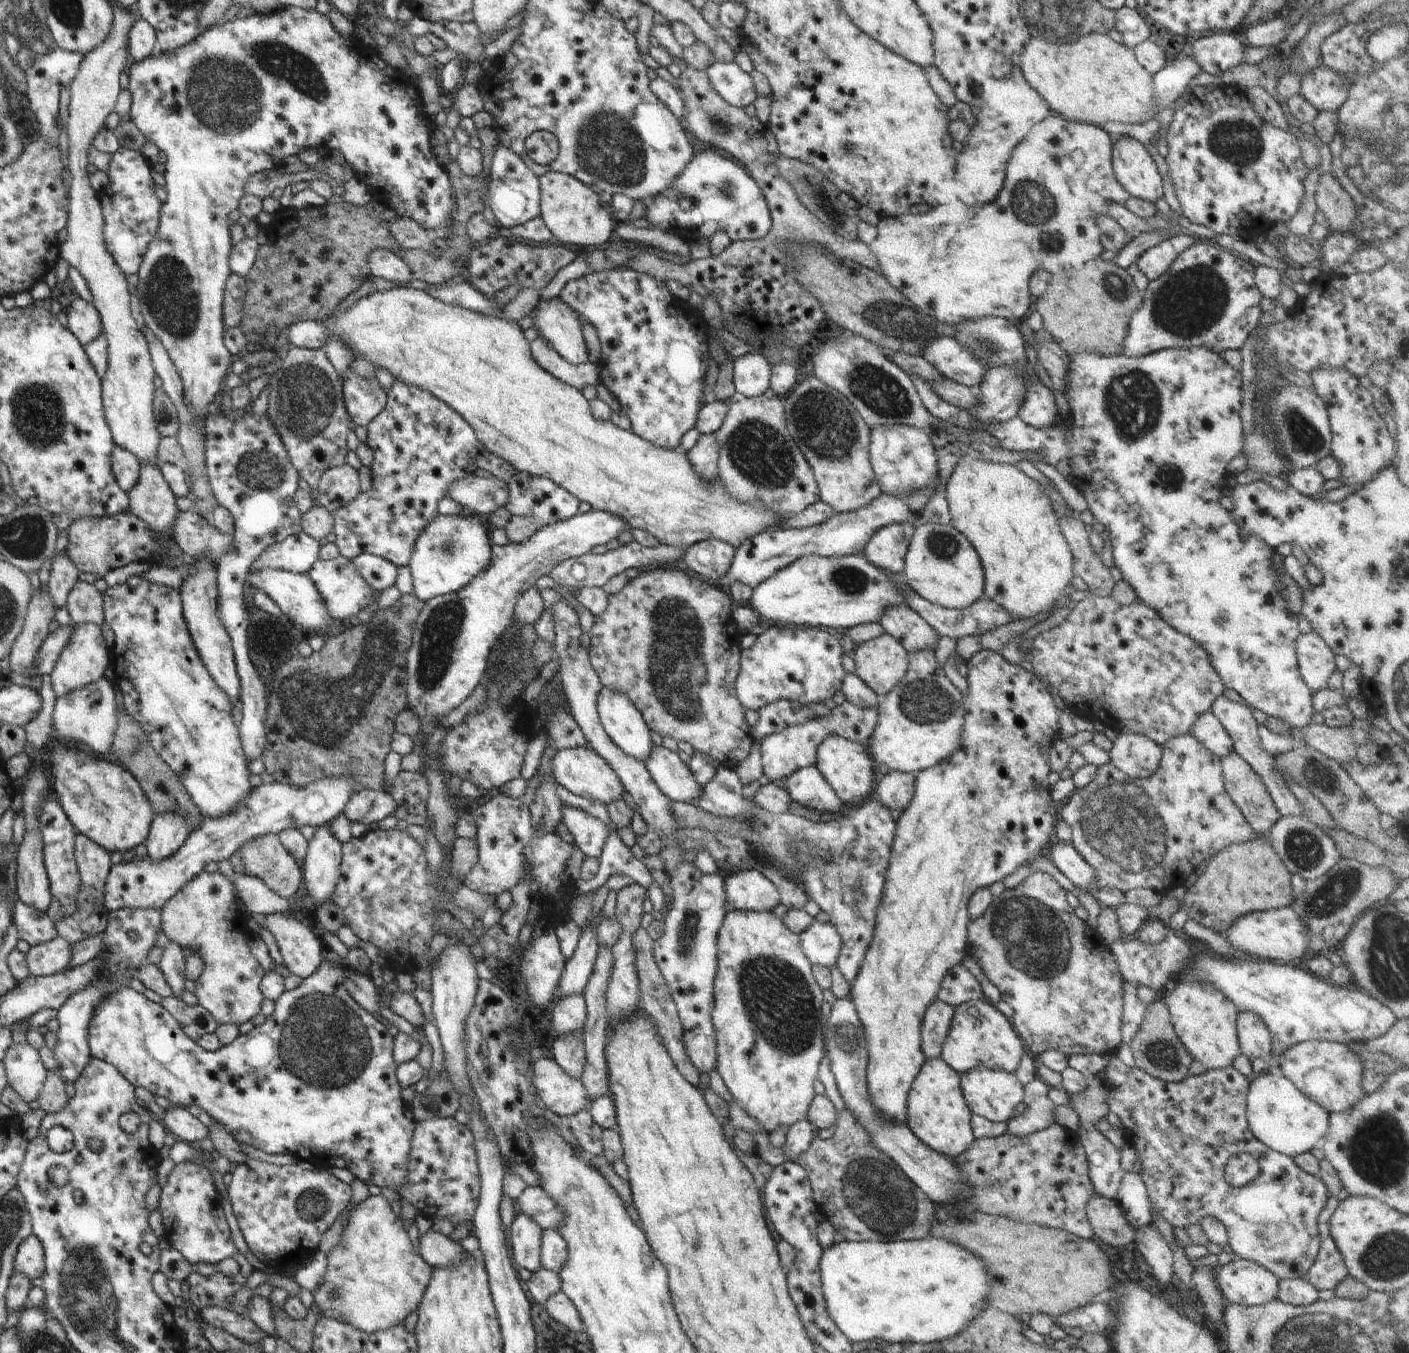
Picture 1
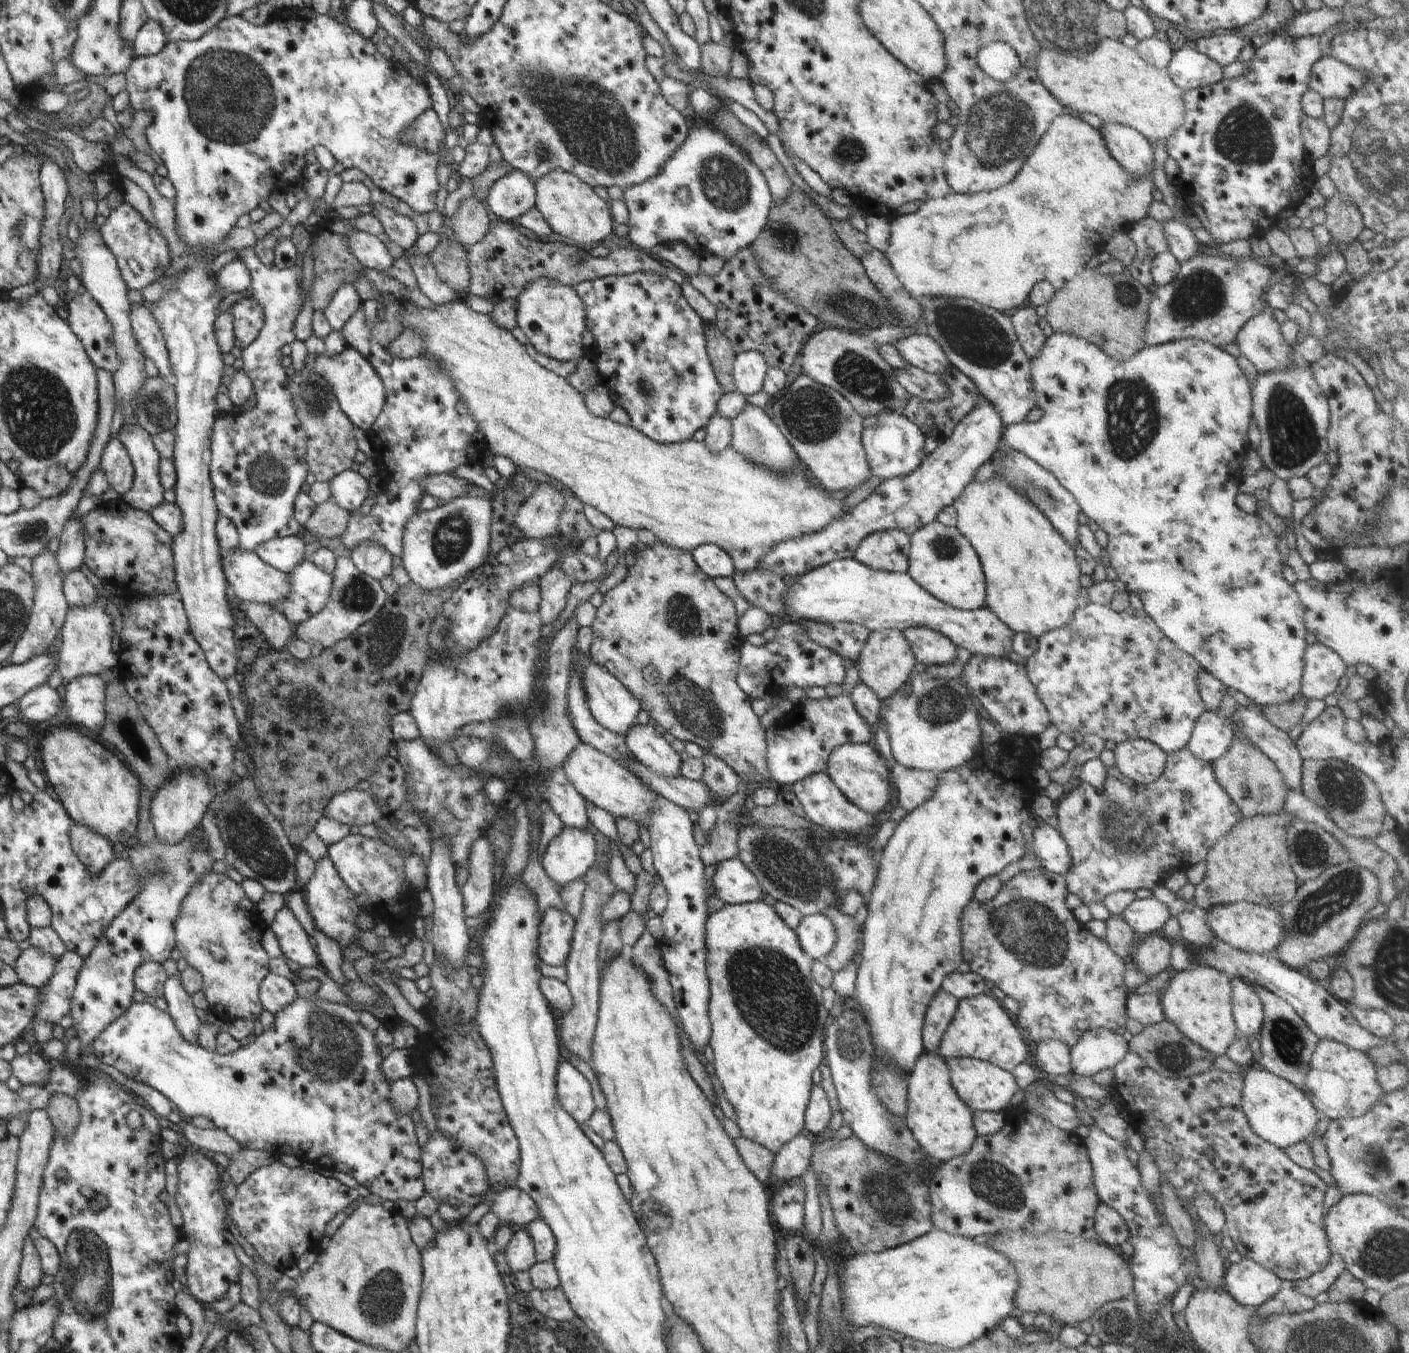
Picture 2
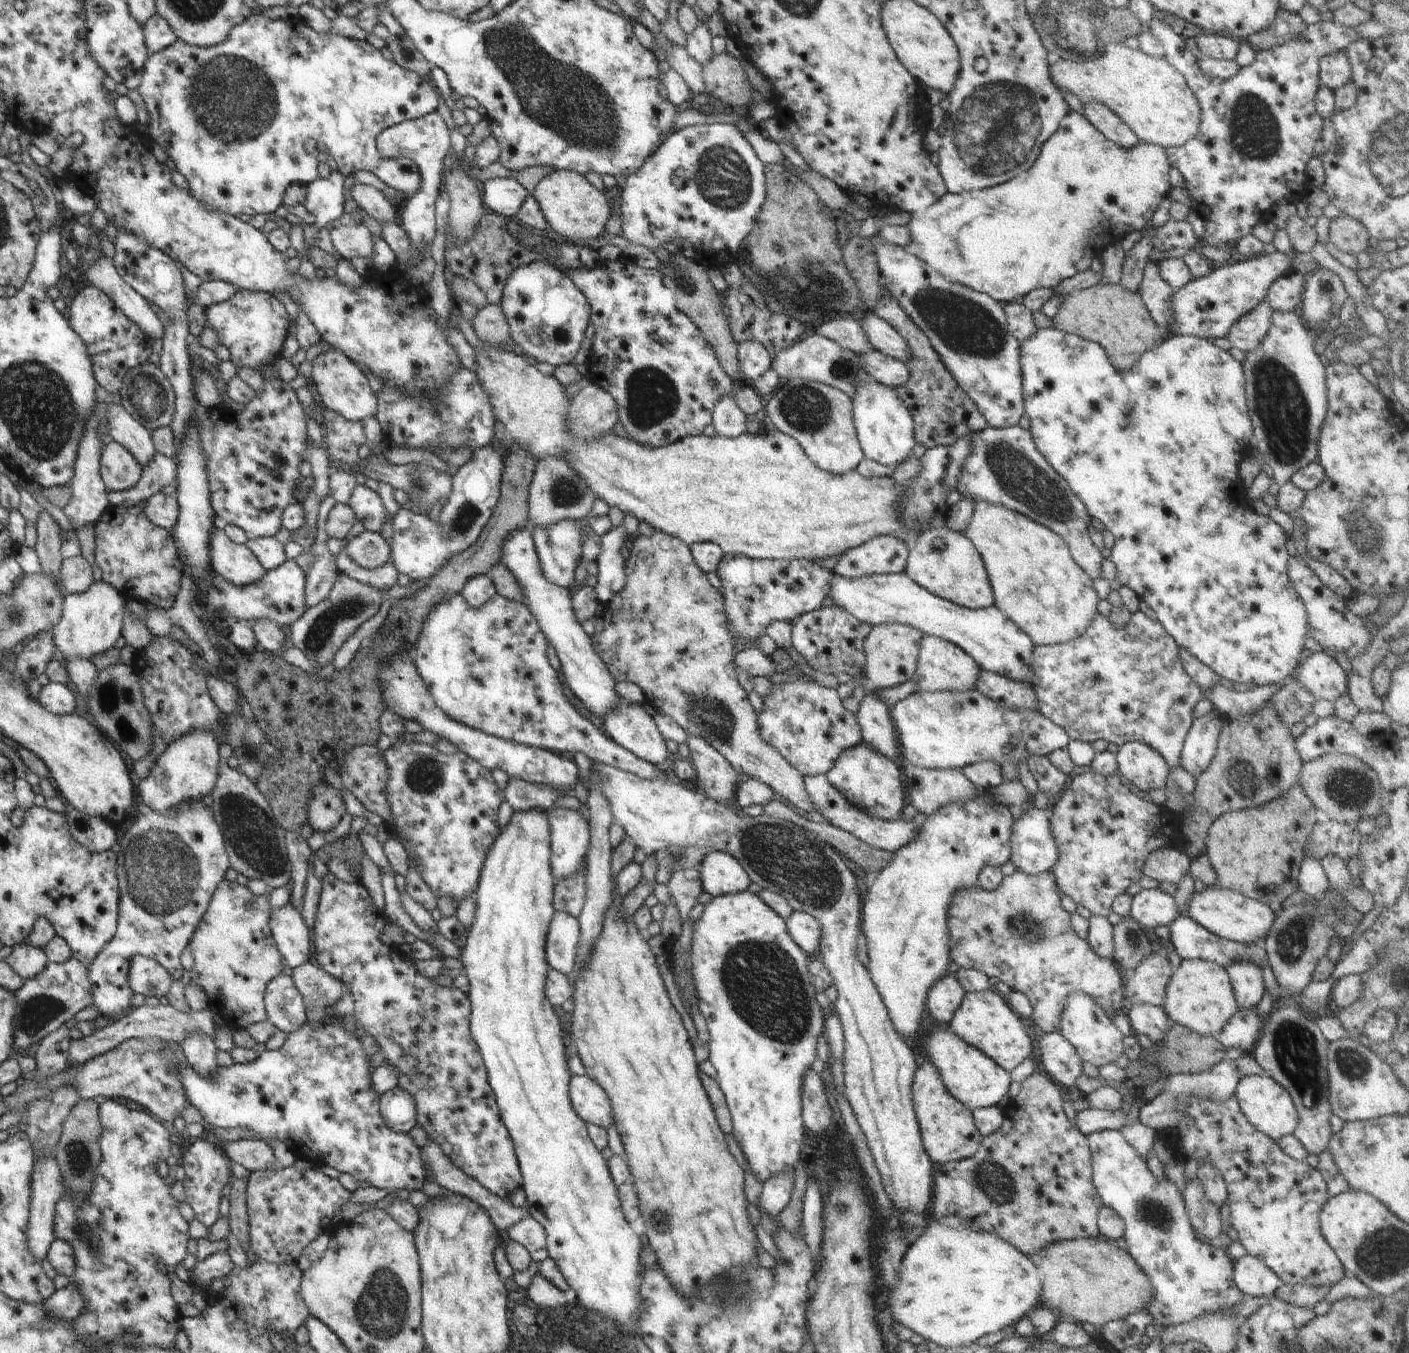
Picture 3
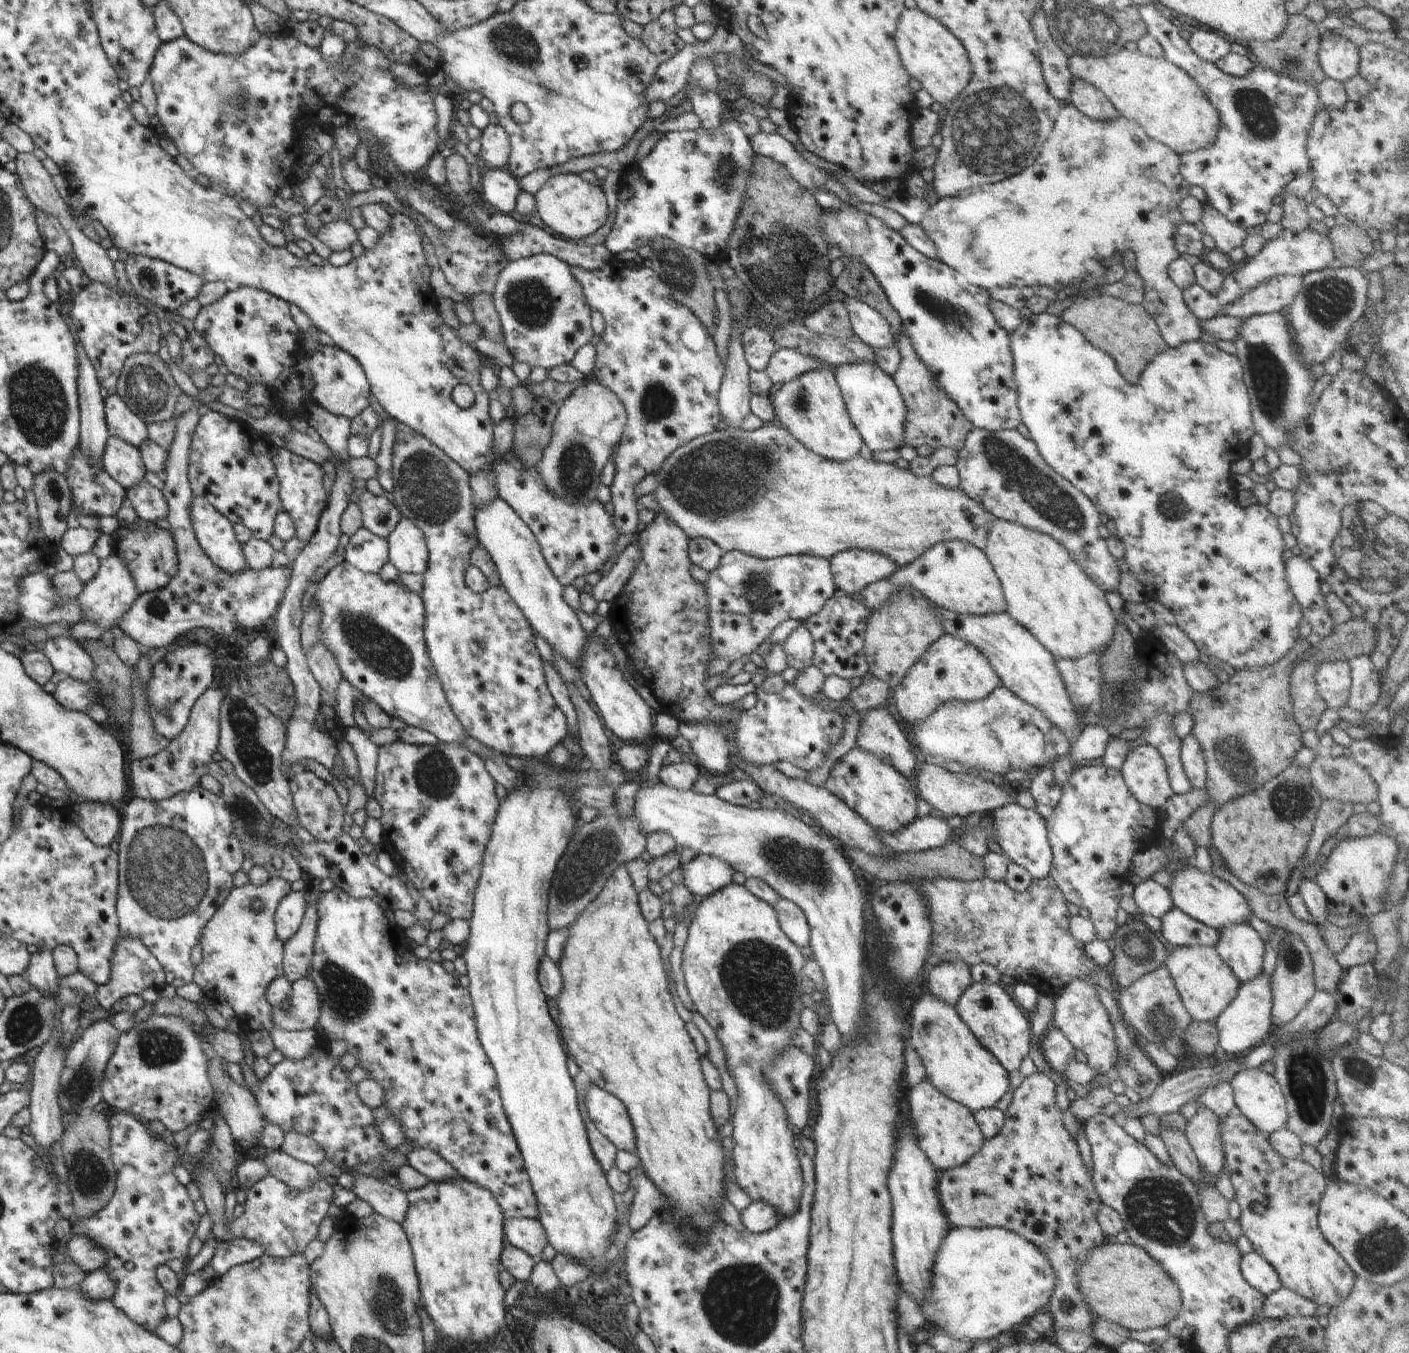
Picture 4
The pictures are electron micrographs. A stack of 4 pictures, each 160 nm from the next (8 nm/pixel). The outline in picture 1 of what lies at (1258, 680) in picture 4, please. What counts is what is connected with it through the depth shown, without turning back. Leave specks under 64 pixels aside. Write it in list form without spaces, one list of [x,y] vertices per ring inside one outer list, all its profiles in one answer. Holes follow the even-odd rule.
[[[1235,752],[1221,758],[1226,793],[1256,834],[1268,834],[1281,818],[1254,770]]]

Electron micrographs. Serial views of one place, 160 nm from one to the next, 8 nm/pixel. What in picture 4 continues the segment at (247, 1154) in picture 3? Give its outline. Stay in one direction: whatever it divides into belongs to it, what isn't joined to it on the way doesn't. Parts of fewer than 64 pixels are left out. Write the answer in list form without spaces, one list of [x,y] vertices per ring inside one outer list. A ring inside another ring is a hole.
[[[280,1149],[266,1151],[264,1158],[258,1157],[268,1168],[268,1175],[274,1176],[289,1188],[308,1190],[321,1178],[318,1170],[306,1162],[297,1160]]]

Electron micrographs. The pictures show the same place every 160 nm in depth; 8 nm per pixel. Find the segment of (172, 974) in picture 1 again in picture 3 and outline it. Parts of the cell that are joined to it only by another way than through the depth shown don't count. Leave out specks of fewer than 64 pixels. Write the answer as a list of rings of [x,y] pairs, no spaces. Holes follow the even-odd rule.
[[[192,1032],[188,1034],[186,1040],[178,1043],[187,1062],[204,1078],[212,1078],[216,1075],[216,1068],[219,1065],[216,1062],[216,1044],[214,1039],[208,1034]]]

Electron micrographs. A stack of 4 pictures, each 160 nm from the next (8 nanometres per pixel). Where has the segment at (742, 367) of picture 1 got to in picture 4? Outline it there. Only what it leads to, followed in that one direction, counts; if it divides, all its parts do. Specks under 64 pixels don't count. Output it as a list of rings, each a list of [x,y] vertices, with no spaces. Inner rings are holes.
[[[758,327],[746,328],[742,332],[744,360],[752,370],[764,371],[770,357],[778,349],[780,346],[776,346],[773,338]]]

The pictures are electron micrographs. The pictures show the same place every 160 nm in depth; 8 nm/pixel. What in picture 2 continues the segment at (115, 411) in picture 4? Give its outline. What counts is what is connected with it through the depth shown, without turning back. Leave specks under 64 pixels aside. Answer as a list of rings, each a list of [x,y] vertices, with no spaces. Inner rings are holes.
[[[137,423],[126,424],[118,432],[117,440],[126,446],[132,460],[135,476],[129,492],[120,496],[130,508],[150,512],[164,502],[164,491],[160,483],[160,454],[153,446],[150,434]]]

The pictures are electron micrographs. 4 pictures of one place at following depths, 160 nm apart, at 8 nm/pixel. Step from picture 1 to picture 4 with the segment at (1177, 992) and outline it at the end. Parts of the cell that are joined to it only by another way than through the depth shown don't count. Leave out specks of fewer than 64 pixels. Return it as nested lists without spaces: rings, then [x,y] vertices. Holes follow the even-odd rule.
[[[1175,947],[1167,954],[1164,967],[1170,973],[1178,994],[1194,1022],[1215,1022],[1235,999],[1240,982],[1214,947]]]

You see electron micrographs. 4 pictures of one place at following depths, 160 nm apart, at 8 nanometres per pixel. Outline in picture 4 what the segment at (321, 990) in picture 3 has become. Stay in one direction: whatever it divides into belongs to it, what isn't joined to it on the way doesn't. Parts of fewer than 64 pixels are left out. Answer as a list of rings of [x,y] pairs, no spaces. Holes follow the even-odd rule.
[[[307,976],[292,983],[292,994],[282,1006],[271,1006],[275,1026],[286,1031],[315,1030],[320,1018],[320,994]]]

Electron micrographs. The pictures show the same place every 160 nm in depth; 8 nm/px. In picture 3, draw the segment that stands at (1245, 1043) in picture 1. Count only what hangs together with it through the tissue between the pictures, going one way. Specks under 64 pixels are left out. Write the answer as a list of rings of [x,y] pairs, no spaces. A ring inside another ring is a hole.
[[[1250,960],[1230,962],[1225,970],[1232,984],[1238,1010],[1257,1008],[1266,991],[1263,984],[1263,970],[1252,964]]]

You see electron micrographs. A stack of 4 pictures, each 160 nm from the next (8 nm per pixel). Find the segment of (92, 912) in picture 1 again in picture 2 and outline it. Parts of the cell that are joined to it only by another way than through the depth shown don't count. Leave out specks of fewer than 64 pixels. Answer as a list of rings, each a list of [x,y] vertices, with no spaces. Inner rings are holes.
[[[73,823],[70,828],[70,841],[73,854],[78,856],[84,868],[94,876],[102,872],[106,864],[115,860],[113,844],[86,826]]]

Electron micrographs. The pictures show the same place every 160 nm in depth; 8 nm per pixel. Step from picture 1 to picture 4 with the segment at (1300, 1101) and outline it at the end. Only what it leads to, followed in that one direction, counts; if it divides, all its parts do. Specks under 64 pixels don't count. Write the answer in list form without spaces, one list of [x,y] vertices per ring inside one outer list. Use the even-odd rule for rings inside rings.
[[[1261,1068],[1246,1069],[1238,1072],[1231,1080],[1234,1100],[1240,1113],[1263,1133],[1272,1134],[1284,1129],[1290,1114],[1284,1095],[1273,1075],[1262,1071]]]

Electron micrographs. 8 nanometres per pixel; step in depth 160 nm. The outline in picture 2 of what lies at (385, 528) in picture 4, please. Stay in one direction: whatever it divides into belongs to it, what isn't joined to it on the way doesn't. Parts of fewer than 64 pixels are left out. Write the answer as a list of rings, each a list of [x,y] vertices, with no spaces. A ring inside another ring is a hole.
[[[352,470],[336,474],[332,480],[328,480],[328,484],[330,484],[330,502],[338,504],[348,512],[359,510],[369,495],[369,482]]]

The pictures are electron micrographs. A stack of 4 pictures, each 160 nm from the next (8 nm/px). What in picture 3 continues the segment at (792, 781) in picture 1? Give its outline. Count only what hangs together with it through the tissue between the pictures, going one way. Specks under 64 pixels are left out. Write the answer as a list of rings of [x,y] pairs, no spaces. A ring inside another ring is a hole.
[[[825,775],[806,776],[803,778],[806,796],[810,798],[812,806],[816,808],[816,815],[822,821],[840,828],[852,834],[855,838],[862,840],[865,844],[876,849],[896,852],[898,848],[904,848],[904,844],[910,844],[912,840],[918,838],[918,828],[914,822],[904,821],[886,821],[880,818],[874,818],[850,804],[848,800],[830,784],[830,780]]]

